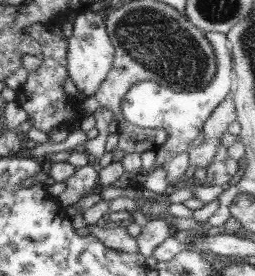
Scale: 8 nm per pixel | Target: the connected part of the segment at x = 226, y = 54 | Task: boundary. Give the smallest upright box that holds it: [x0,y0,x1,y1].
[121,32,237,166]

